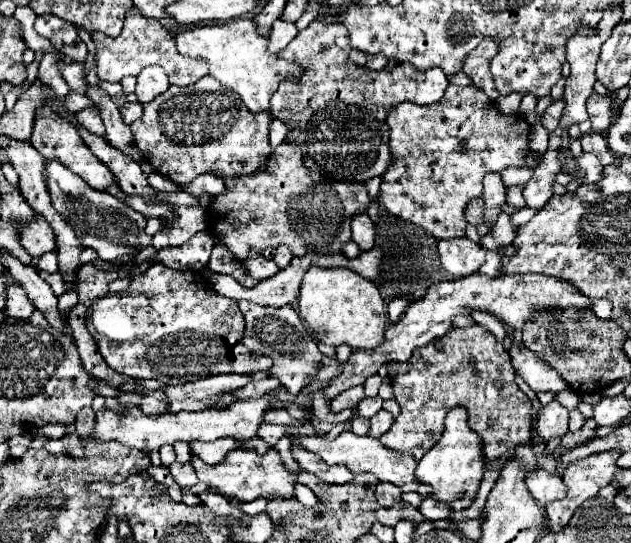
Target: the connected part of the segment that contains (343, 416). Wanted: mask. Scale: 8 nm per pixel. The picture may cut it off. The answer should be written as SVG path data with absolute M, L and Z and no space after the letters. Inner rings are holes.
M315 390L313 392L313 418L311 418L311 424L315 426L315 430L327 434L335 424L349 422L353 418L353 414L355 412L351 408L347 408L347 410L343 410L339 414L333 414L329 410L329 402L325 400L323 392L321 390Z

